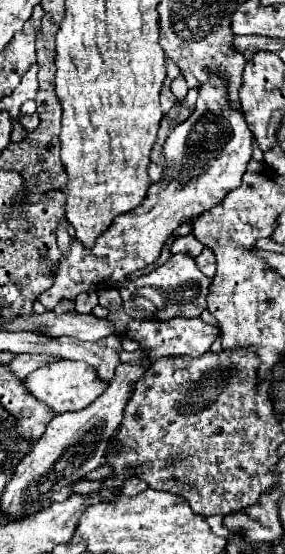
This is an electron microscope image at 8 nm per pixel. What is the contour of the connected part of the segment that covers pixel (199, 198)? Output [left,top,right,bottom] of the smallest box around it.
[39,75,253,309]

